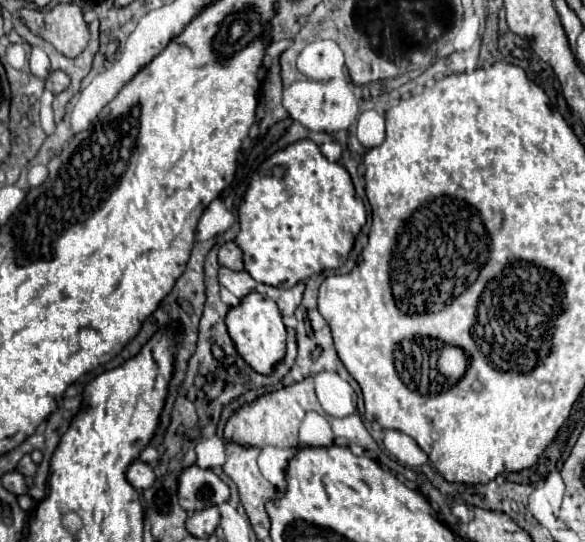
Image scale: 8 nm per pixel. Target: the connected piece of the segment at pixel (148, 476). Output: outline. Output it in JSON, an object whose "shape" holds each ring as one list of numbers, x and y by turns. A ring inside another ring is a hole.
{"shape":[[133,461,127,469,127,481,137,489,137,491,143,491,145,487,151,487,155,483,155,475,151,471,151,467,143,461]]}

